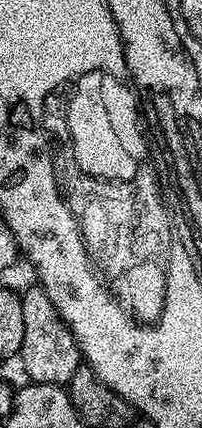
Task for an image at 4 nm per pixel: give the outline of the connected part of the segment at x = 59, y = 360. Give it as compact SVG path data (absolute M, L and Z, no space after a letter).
M40 285L32 286L21 295L23 345L19 352L19 360L21 359L32 382L67 385L73 374L83 366L81 345L75 341L73 328L62 321L55 305L51 305L51 297L47 297L45 288Z

